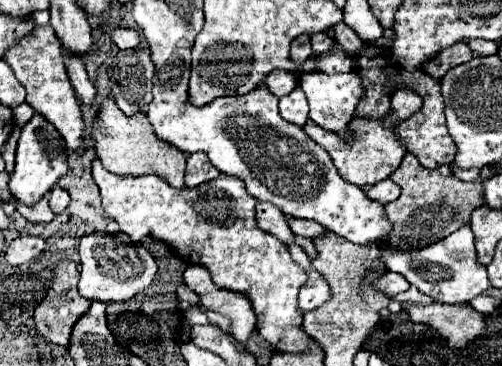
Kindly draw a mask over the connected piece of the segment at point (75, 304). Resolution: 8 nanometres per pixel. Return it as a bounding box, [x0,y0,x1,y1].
[35,260,91,348]

